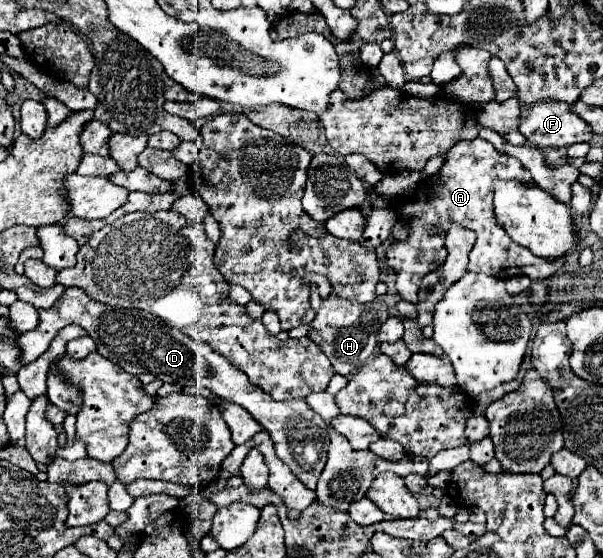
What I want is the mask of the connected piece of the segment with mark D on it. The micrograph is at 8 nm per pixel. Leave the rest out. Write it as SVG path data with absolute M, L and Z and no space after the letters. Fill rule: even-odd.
M66 288L62 300L54 304L50 310L38 310L40 324L34 332L24 332L16 340L16 346L20 350L20 364L34 362L40 354L46 352L56 332L68 324L82 326L92 340L98 346L98 352L108 358L110 362L118 364L126 372L140 376L142 372L150 372L162 382L170 384L182 384L182 386L206 386L212 388L216 396L222 400L230 400L238 406L242 406L250 416L262 424L262 428L272 436L274 448L278 458L288 464L288 468L300 478L300 482L316 490L316 482L320 478L320 472L326 464L326 452L328 452L328 426L322 418L318 418L316 412L304 402L304 398L296 400L282 400L274 402L262 388L254 386L244 372L234 368L230 360L220 356L218 352L212 352L212 348L206 342L192 340L186 334L182 334L178 328L172 328L164 320L142 312L142 310L120 310L106 304L100 304L86 294L82 294L80 288Z

